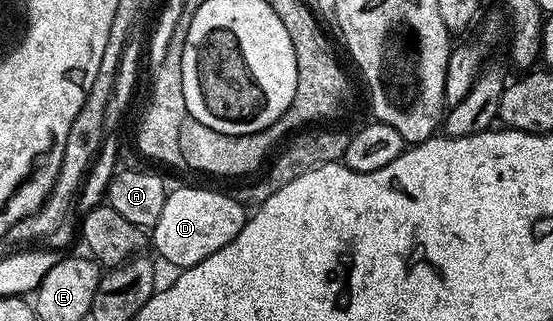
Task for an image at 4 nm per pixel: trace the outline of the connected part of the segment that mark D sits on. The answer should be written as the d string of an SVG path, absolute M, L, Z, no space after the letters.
M172 188L167 194L167 202L161 211L161 219L153 226L153 245L155 249L171 265L179 265L180 270L193 267L201 263L201 259L209 259L213 251L221 251L225 243L229 243L243 230L249 213L244 206L235 202L230 192L218 193L215 189L175 189Z

